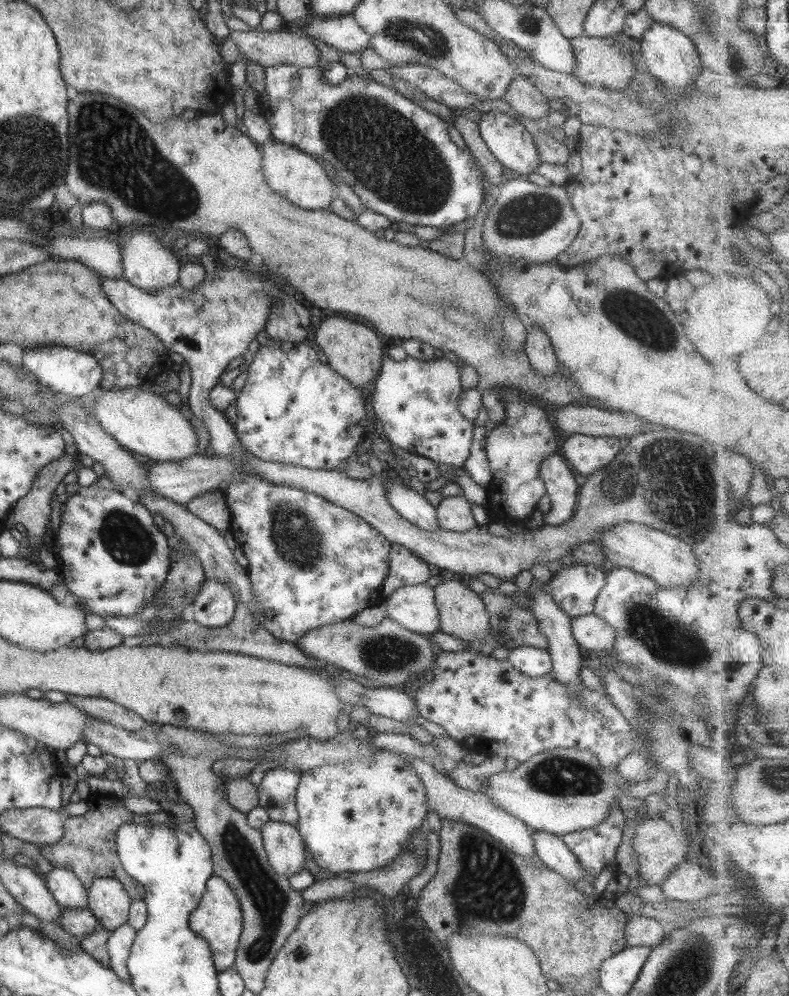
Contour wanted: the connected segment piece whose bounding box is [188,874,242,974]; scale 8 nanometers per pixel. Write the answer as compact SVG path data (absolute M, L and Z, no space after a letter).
M212 874L206 880L203 894L195 910L190 912L188 925L197 936L208 942L217 974L231 968L234 964L235 951L242 931L242 914L237 897L223 878Z

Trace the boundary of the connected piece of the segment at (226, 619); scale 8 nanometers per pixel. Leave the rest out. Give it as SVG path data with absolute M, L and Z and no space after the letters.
M205 580L193 602L193 618L201 627L222 627L230 623L237 602L233 593L222 582Z

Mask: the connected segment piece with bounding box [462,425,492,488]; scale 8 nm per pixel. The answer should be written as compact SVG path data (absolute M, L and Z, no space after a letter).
M483 425L472 430L472 441L468 457L463 463L462 470L481 487L487 487L492 479L492 472L486 457L484 444L488 435L487 428Z

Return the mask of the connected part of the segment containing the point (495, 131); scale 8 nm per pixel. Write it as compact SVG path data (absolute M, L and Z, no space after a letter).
M494 110L482 112L478 120L478 129L482 141L490 153L502 164L510 175L525 178L527 174L541 163L532 141L532 135L525 127L508 113Z

